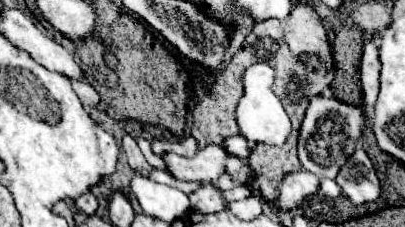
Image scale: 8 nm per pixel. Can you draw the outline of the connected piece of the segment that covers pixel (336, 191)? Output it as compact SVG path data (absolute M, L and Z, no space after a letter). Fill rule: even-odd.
M321 180L321 194L327 200L335 200L341 194L341 188L339 188L339 184L335 180Z

